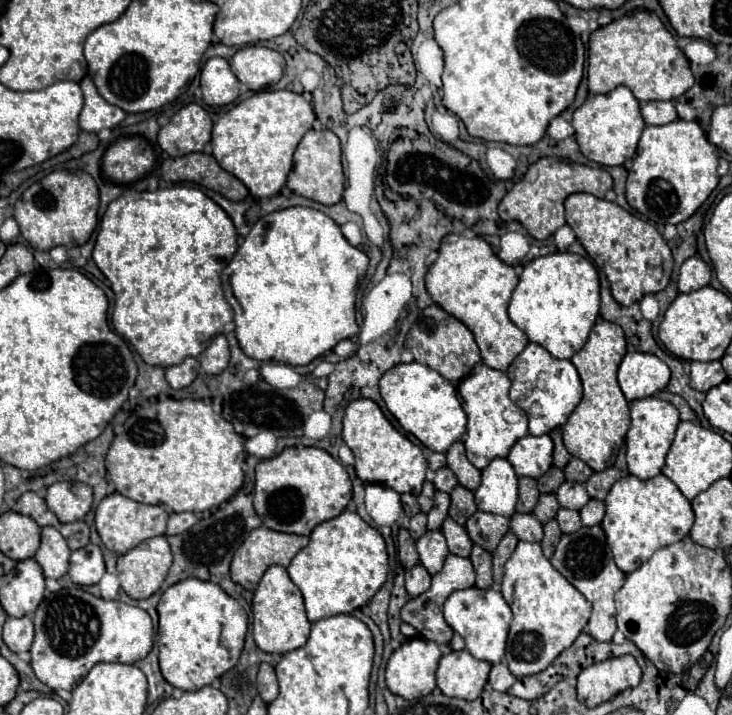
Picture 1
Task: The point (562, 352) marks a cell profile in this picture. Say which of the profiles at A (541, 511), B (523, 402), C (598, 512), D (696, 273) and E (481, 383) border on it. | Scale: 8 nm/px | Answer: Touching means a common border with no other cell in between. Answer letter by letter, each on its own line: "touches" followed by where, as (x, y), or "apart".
A: apart
B: touches (548, 352)
C: apart
D: apart
E: apart

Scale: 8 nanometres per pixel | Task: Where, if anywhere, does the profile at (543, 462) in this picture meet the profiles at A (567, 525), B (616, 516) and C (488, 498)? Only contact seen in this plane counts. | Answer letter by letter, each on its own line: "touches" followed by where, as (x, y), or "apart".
A: apart
B: apart
C: touches (512, 466)

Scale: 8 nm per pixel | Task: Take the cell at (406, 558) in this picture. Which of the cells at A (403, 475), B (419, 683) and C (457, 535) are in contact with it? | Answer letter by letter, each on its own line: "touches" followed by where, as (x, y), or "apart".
A: apart
B: apart
C: apart

